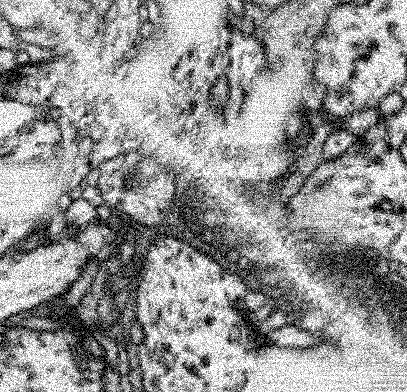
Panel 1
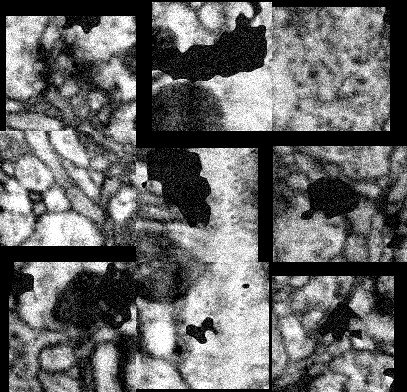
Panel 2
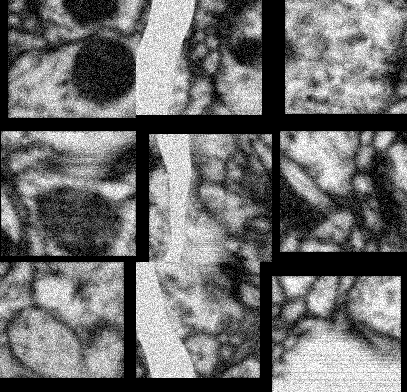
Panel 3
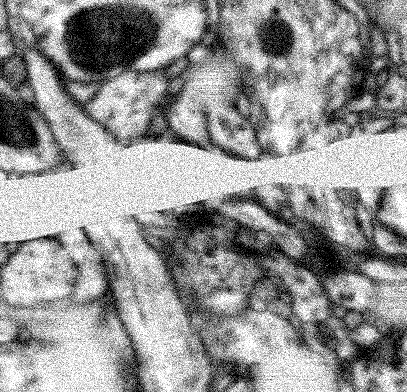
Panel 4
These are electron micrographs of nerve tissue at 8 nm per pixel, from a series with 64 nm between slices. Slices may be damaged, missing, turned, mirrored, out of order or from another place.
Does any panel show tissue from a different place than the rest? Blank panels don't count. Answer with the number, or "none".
1

